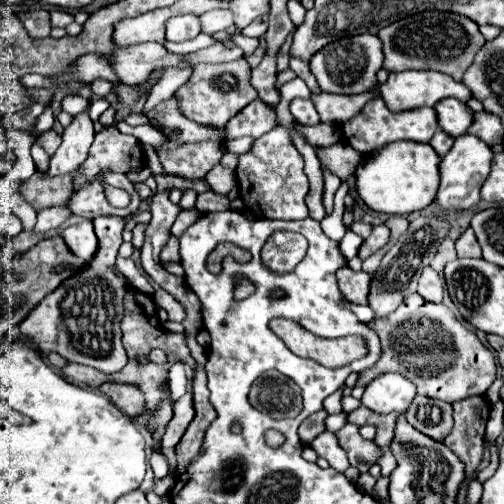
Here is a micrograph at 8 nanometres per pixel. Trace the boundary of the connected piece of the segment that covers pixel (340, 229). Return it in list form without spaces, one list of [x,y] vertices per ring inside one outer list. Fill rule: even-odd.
[[[344,180],[344,182],[340,184],[340,188],[336,190],[336,198],[334,198],[334,206],[336,206],[336,208],[334,208],[334,212],[320,222],[324,234],[326,234],[328,238],[336,240],[336,242],[342,240],[342,236],[346,234],[344,224],[342,224],[342,212],[344,212],[344,196],[346,196],[346,192],[348,192],[348,182]]]

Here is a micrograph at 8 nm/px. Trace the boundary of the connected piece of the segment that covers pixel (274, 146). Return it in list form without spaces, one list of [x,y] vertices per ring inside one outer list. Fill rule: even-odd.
[[[276,126],[268,134],[260,136],[254,146],[240,156],[240,164],[236,168],[238,186],[242,188],[244,206],[258,218],[268,220],[300,220],[308,216],[308,208],[304,198],[308,194],[308,178],[302,172],[304,160],[298,150],[292,146],[288,132],[282,126]],[[258,146],[264,150],[258,154]],[[246,178],[246,180],[244,180]],[[246,182],[250,186],[246,186]]]

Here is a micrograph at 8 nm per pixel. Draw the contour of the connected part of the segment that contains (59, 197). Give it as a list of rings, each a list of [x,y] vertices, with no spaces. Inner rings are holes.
[[[36,172],[32,178],[26,180],[26,186],[20,190],[20,194],[36,208],[42,210],[46,206],[66,206],[68,198],[74,192],[74,174],[50,178],[42,172]]]

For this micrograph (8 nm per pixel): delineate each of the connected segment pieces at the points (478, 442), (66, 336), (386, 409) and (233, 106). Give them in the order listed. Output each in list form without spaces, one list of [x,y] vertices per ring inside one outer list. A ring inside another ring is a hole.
[[[472,396],[454,402],[454,428],[444,438],[444,444],[458,454],[466,464],[464,472],[468,480],[476,474],[476,468],[484,456],[484,430],[490,414],[490,404],[482,396]]]
[[[98,216],[92,220],[98,236],[98,252],[88,268],[80,274],[66,280],[60,288],[48,294],[18,326],[22,336],[28,336],[40,354],[58,352],[68,362],[78,362],[84,366],[92,366],[104,374],[120,372],[126,362],[126,350],[122,346],[122,298],[126,278],[118,278],[114,272],[114,262],[118,248],[122,244],[122,232],[126,220],[120,216]]]
[[[382,374],[366,386],[362,404],[378,414],[406,412],[416,396],[416,386],[400,374]]]
[[[244,56],[232,62],[194,66],[192,78],[176,90],[176,96],[180,96],[178,100],[184,116],[200,124],[212,124],[218,128],[226,126],[226,122],[232,116],[236,116],[244,106],[248,106],[256,98],[256,90],[248,82],[248,76],[250,76],[250,64],[246,62]]]

